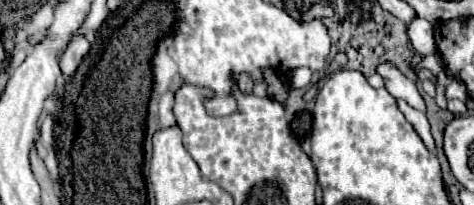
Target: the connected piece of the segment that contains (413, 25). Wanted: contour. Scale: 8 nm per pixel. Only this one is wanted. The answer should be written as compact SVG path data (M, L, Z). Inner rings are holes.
M415 17L415 19L407 25L407 35L409 35L409 41L411 41L413 49L415 49L419 55L435 53L433 25L431 25L429 21Z

